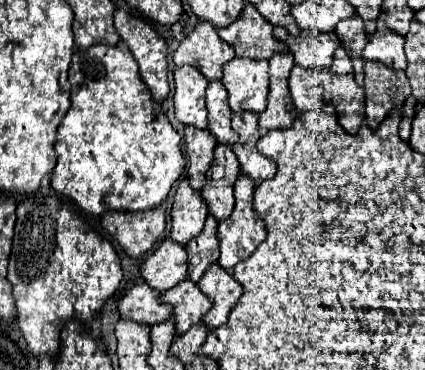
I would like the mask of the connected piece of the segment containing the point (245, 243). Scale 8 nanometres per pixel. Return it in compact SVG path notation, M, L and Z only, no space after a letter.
M239 174L237 182L235 182L235 208L231 212L231 216L223 222L219 222L219 248L221 248L221 256L219 256L219 264L227 270L233 270L233 266L245 258L251 256L251 252L265 240L265 224L261 220L261 216L257 214L257 210L253 208L253 188L255 182L247 176L247 174Z

